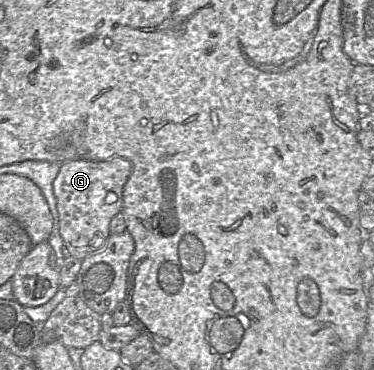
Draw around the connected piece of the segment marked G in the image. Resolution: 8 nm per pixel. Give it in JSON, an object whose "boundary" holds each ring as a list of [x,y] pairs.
{"boundary":[[[123,157],[61,163],[52,186],[59,215],[59,232],[73,257],[82,261],[105,248],[110,235],[110,221],[121,212],[123,188],[131,172],[132,163]]]}

